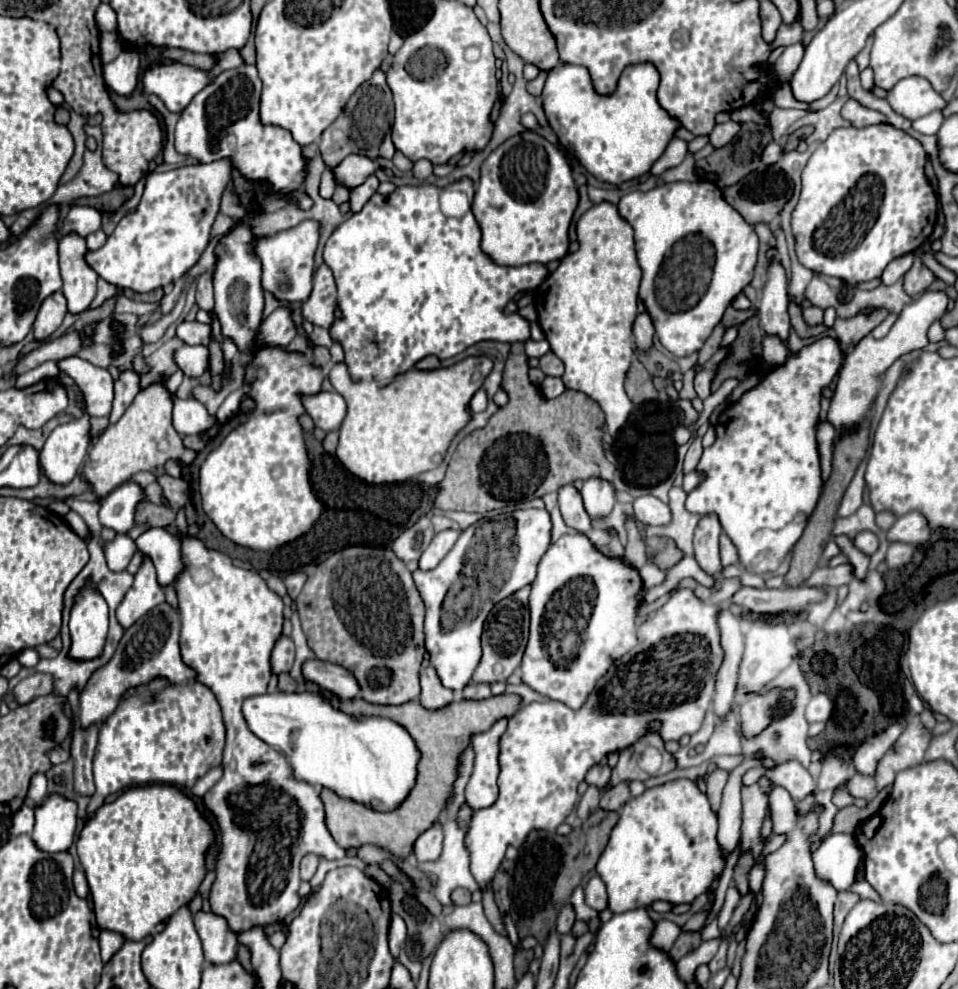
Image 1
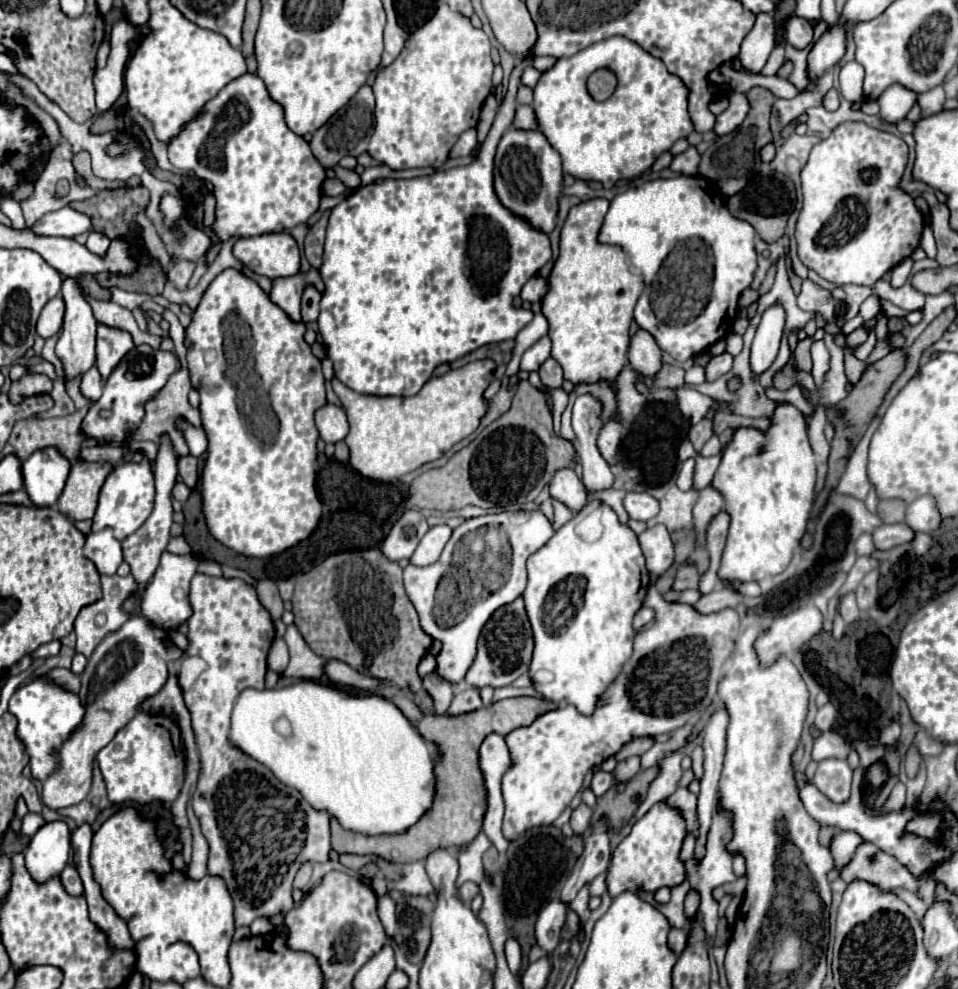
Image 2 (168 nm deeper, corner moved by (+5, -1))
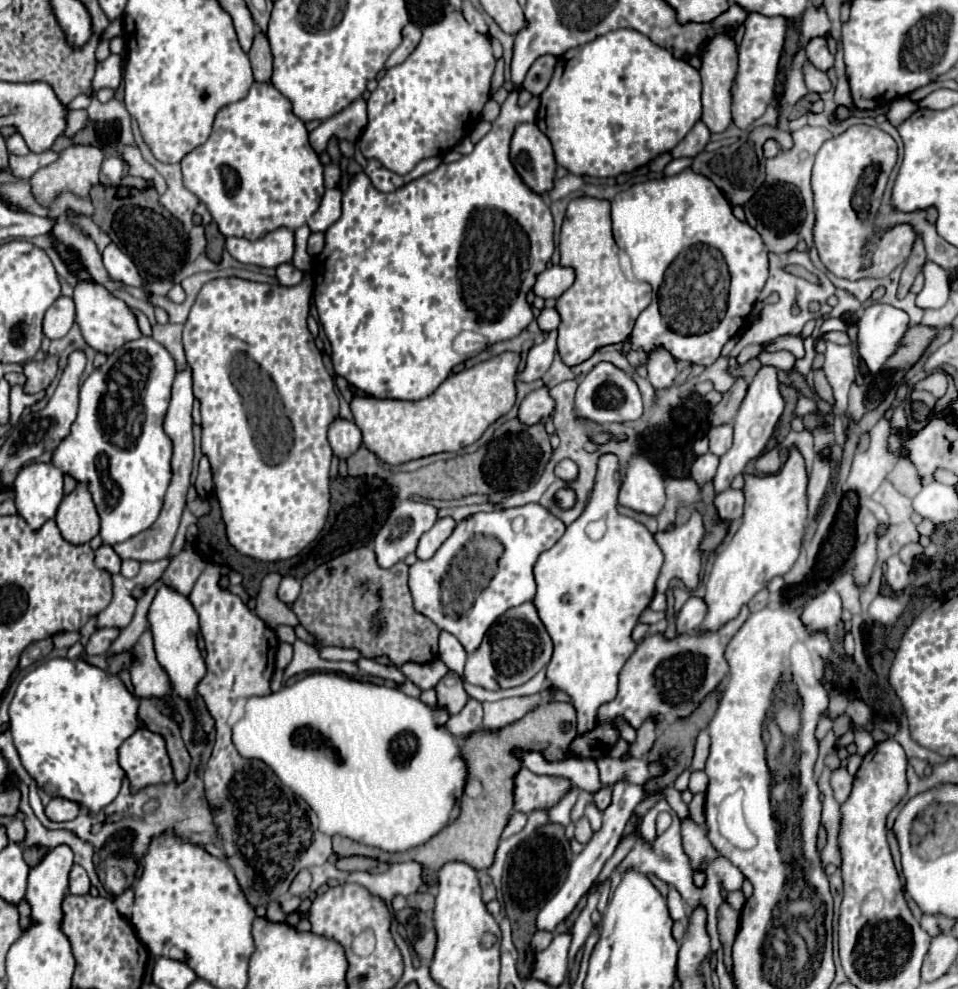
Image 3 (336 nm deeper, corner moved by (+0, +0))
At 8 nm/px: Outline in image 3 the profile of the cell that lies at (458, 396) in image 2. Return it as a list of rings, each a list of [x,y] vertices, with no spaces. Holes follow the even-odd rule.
[[[503,352],[459,374],[451,374],[431,396],[419,402],[353,396],[351,412],[363,434],[363,446],[371,450],[379,462],[399,466],[439,452],[457,452],[477,442],[489,424],[513,408],[517,364],[519,354]]]

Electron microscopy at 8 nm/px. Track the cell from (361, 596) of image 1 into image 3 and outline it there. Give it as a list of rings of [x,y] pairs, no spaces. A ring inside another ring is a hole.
[[[369,546],[345,552],[307,574],[301,582],[303,590],[293,602],[293,612],[305,630],[315,636],[315,648],[341,646],[355,648],[365,658],[393,656],[395,664],[415,662],[427,664],[437,658],[439,628],[413,608],[407,586],[405,562],[391,568],[381,568]]]

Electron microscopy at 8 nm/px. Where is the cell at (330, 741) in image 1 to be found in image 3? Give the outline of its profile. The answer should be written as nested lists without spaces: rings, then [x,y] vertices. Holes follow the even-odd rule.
[[[315,672],[309,674],[301,680],[297,680],[291,686],[283,686],[279,692],[271,692],[267,696],[251,696],[245,704],[245,718],[239,720],[233,726],[233,744],[237,748],[237,752],[243,758],[255,758],[255,760],[263,760],[275,774],[277,778],[281,778],[281,782],[285,782],[285,786],[289,786],[297,796],[305,798],[305,802],[309,802],[309,806],[315,810],[315,814],[319,816],[319,830],[335,836],[341,834],[345,838],[351,838],[355,842],[367,844],[367,846],[377,846],[385,852],[401,852],[401,850],[409,850],[413,846],[419,846],[423,842],[427,842],[433,834],[437,834],[451,818],[451,810],[455,806],[455,802],[461,798],[463,792],[463,784],[465,784],[465,762],[461,758],[461,748],[455,742],[455,738],[443,728],[443,724],[447,722],[449,714],[441,708],[427,708],[421,700],[409,698],[403,692],[395,690],[395,688],[387,688],[387,686],[375,686],[371,682],[357,682],[351,678],[343,678],[337,674],[325,674],[325,672]]]

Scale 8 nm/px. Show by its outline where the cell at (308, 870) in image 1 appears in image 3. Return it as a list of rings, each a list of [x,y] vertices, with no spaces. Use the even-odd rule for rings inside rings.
[[[301,870],[301,874],[297,874],[297,878],[293,880],[293,886],[289,888],[289,894],[295,896],[303,896],[311,886],[311,872],[309,870]]]

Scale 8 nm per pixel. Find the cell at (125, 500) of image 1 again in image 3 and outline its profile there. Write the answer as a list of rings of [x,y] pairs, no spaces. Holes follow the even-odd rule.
[[[141,336],[107,356],[107,362],[93,370],[93,374],[81,384],[77,420],[71,426],[69,438],[65,438],[65,442],[61,442],[55,450],[53,464],[57,464],[65,474],[71,474],[75,480],[89,484],[93,502],[101,516],[99,534],[105,544],[125,542],[141,530],[147,530],[159,516],[163,496],[171,480],[171,442],[163,432],[163,418],[169,406],[175,374],[175,360],[165,346],[153,338]]]

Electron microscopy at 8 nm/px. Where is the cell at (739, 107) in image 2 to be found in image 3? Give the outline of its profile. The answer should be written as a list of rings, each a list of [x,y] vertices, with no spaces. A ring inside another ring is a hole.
[[[751,12],[745,20],[745,36],[739,48],[739,70],[737,70],[737,86],[733,90],[733,124],[741,130],[747,130],[759,116],[763,116],[767,104],[775,92],[775,78],[777,78],[777,64],[785,42],[785,24],[783,16],[763,16]]]

